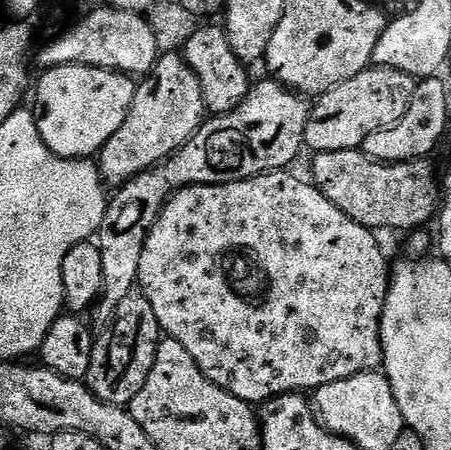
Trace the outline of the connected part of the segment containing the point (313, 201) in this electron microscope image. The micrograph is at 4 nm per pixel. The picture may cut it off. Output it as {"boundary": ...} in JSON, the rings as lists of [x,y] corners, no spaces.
{"boundary":[[[286,169],[265,171],[251,179],[236,179],[232,183],[195,183],[180,189],[162,207],[158,220],[144,241],[144,253],[140,253],[137,286],[152,301],[152,311],[156,313],[159,327],[169,338],[180,341],[188,353],[192,353],[202,372],[213,383],[251,405],[265,404],[276,395],[310,393],[332,381],[340,381],[356,373],[377,371],[382,367],[380,321],[390,288],[392,267],[389,262],[386,264],[386,255],[374,236],[377,234],[371,228],[352,221],[350,215],[332,205],[332,201],[328,201],[328,197],[324,197],[313,182],[306,180],[305,183],[290,173]]]}

